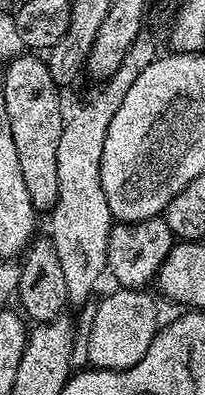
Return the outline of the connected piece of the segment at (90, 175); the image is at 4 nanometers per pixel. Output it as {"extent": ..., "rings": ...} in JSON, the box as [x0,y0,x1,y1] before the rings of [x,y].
{"extent":[49,29,159,307],"rings":[[[143,29],[135,41],[124,54],[123,62],[119,69],[115,71],[109,80],[106,80],[103,89],[93,96],[85,105],[81,106],[73,115],[69,115],[65,122],[65,127],[60,133],[59,148],[56,156],[58,158],[58,178],[59,178],[59,197],[56,205],[49,213],[51,221],[49,223],[49,238],[55,245],[55,251],[58,254],[59,265],[62,266],[63,278],[66,279],[68,304],[73,307],[79,307],[85,304],[101,273],[106,270],[106,249],[107,241],[110,237],[110,229],[113,226],[113,218],[110,213],[110,206],[107,205],[106,193],[102,187],[102,157],[103,146],[107,137],[107,128],[111,125],[111,120],[115,117],[115,112],[123,105],[123,100],[127,97],[128,90],[131,89],[133,82],[143,73],[147,66],[151,65],[159,58],[157,51],[157,39],[149,32],[149,29]]]}

